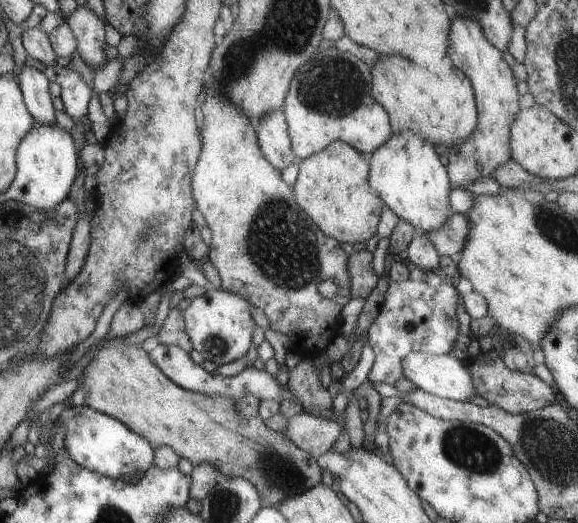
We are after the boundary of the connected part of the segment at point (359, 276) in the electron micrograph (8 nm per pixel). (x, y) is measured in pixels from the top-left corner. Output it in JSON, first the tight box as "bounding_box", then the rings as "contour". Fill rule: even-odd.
{"bounding_box":[347,249,380,299],"contour":[[[368,249],[353,251],[348,256],[347,266],[351,277],[351,298],[367,299],[380,279],[373,268],[373,253]]]}

